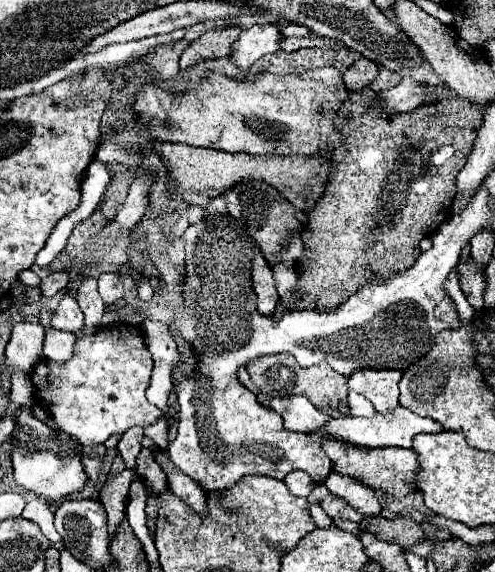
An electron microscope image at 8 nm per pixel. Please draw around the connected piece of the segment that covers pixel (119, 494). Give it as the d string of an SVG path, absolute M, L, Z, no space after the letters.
M125 467L125 471L119 475L109 473L105 485L97 493L97 499L107 511L107 525L109 525L111 537L117 533L117 527L125 519L125 509L129 503L129 487L131 487L131 481L135 479L135 473L137 471L129 467Z

